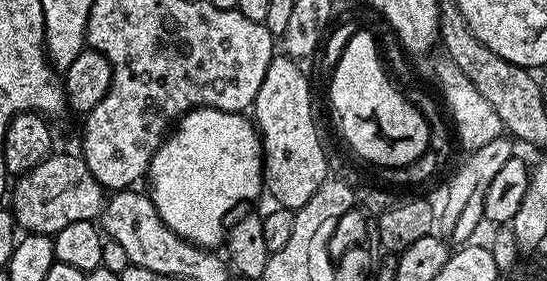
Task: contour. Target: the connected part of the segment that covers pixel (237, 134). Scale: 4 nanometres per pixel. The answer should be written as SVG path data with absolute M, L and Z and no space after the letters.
M197 107L182 116L164 139L151 158L146 178L151 179L149 194L157 213L173 233L200 249L218 248L215 246L225 239L223 218L234 207L264 194L263 145L258 130L246 114Z

